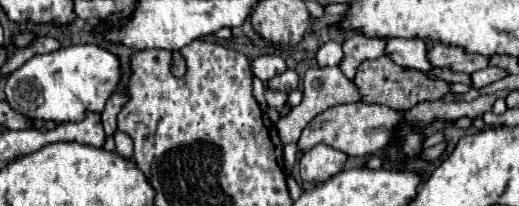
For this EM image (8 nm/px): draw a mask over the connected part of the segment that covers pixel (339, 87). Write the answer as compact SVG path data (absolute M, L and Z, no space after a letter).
M312 67L312 69L308 69L304 75L304 99L302 99L302 103L298 107L294 107L286 117L282 117L276 123L276 129L280 133L282 143L298 143L300 133L316 115L320 115L328 107L342 105L342 103L354 103L354 101L360 101L360 93L358 93L356 85L346 79L346 75L340 71L340 67Z

